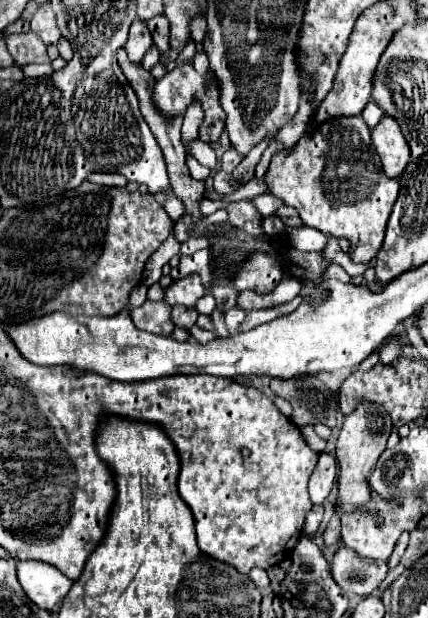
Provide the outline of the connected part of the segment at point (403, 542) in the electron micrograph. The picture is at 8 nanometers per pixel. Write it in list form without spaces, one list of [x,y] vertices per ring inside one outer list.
[[[403,533],[403,535],[399,537],[399,541],[397,541],[395,549],[393,549],[393,555],[391,555],[391,559],[389,559],[389,563],[391,563],[393,567],[399,563],[401,555],[403,555],[403,551],[405,551],[405,547],[407,547],[407,539],[409,539],[409,535],[407,535],[407,533]]]

